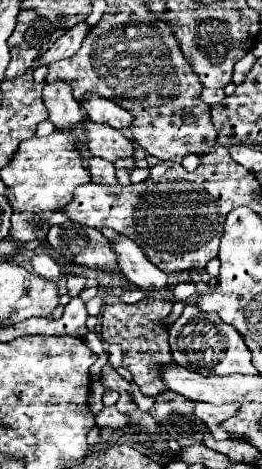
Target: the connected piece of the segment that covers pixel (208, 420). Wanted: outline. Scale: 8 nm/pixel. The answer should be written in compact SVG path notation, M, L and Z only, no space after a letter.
M195 402L195 416L201 418L211 431L216 441L221 441L229 438L229 434L221 428L221 424L235 416L239 412L241 404L223 404L223 406L213 406L213 404L201 404Z

